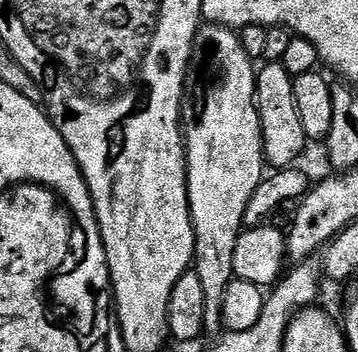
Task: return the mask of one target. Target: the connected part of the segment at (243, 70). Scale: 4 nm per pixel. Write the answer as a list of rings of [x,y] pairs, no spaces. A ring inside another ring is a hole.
[[[205,23],[196,33],[184,79],[180,123],[188,155],[188,205],[196,239],[194,270],[206,297],[204,331],[208,334],[224,328],[222,302],[226,286],[234,278],[234,250],[244,228],[246,202],[266,175],[262,122],[256,105],[257,71],[233,29]]]

